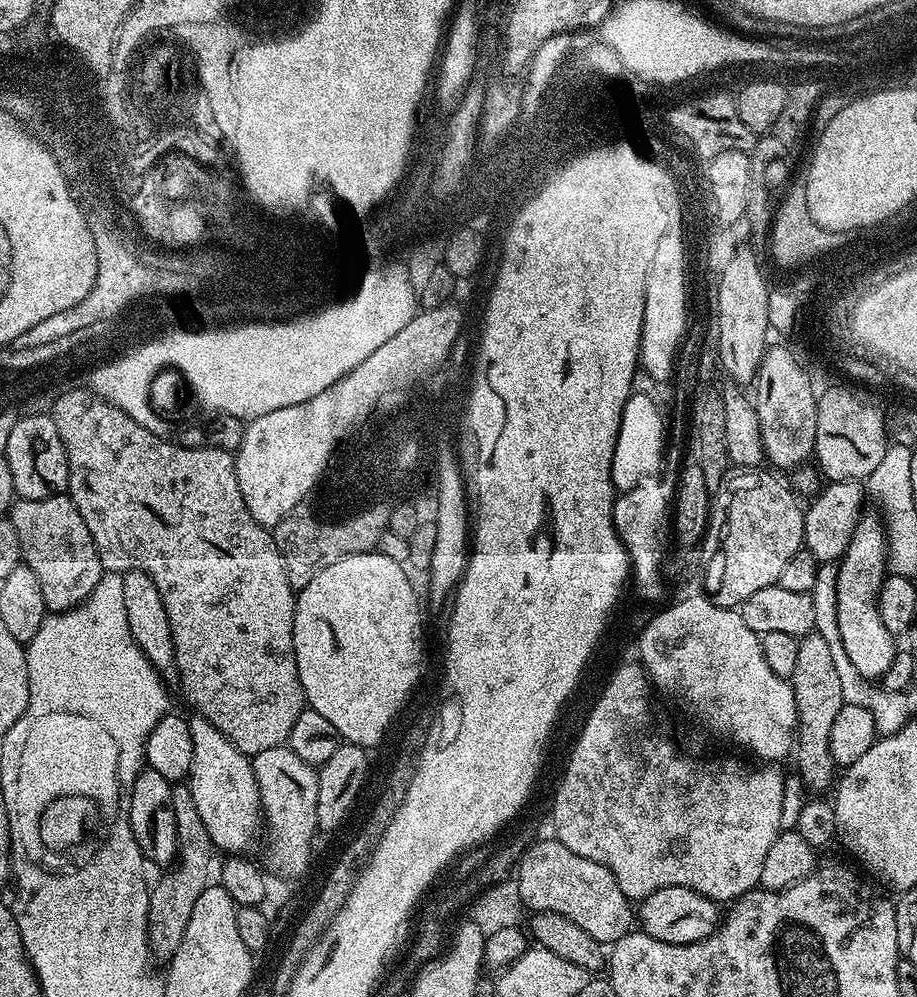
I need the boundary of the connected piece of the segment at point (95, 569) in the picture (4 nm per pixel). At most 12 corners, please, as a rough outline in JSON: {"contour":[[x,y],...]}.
{"contour":[[67,495],[17,499],[20,559],[49,613],[87,600],[98,550]]}

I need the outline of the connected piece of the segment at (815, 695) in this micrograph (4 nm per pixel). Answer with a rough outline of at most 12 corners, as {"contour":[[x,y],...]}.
{"contour":[[799,637],[790,677],[795,771],[820,794],[833,783],[830,729],[842,681],[830,642]]}

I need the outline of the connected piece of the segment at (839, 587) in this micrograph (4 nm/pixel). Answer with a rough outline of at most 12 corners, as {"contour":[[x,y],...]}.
{"contour":[[861,515],[836,571],[842,647],[876,682],[898,645],[882,626],[888,562],[879,515]]}

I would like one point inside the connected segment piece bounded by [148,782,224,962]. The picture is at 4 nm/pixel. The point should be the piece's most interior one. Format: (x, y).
(198, 865)

